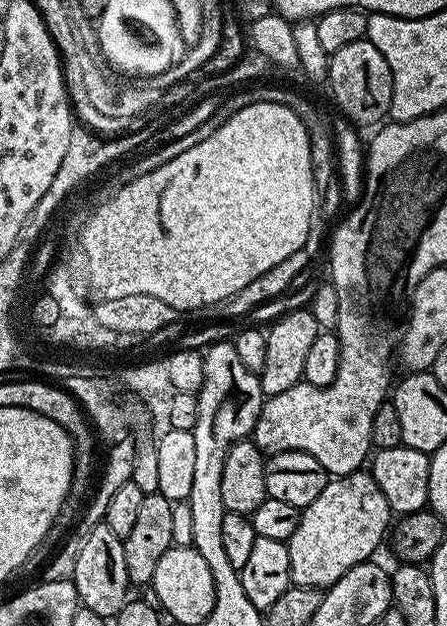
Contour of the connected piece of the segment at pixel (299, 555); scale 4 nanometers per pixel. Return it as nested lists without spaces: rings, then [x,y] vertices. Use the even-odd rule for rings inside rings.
[[[363,468],[354,470],[352,474],[332,477],[325,488],[321,488],[321,496],[317,496],[313,504],[302,507],[301,511],[297,528],[286,541],[289,572],[292,583],[297,586],[332,586],[345,576],[345,572],[349,572],[349,568],[368,561],[374,555],[371,553],[382,544],[386,534],[388,537],[393,522],[385,492],[381,492],[377,480]]]

